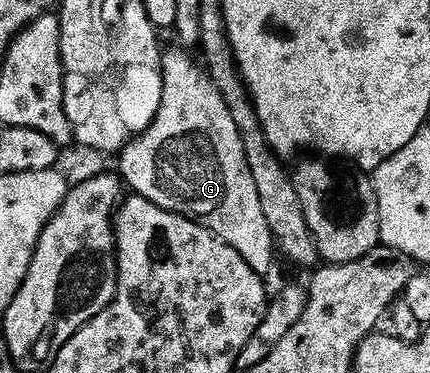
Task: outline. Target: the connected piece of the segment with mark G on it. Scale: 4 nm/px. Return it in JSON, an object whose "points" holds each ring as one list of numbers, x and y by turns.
{"points":[[182,47,178,49,167,48,162,54,162,98,160,99,160,111,156,115,154,122,146,128,143,133,137,134,129,142,130,145,122,153,122,170,120,176,127,186,130,185,135,194,152,203,156,203,161,209,167,209,173,213,179,213,181,217,188,217,192,221,204,226,205,229,211,229,224,243,228,243,248,265,257,271,260,275,266,275,266,272,274,265,274,253,276,254,276,242,274,233,270,230,268,218,264,213,264,207,261,205,260,191,257,190,256,181,253,179,252,171,249,170,248,159,245,157,244,143,241,139,241,132,237,130,236,122,232,119,232,112,228,109,220,91,214,85,209,72,199,62,194,62,189,57,187,50]]}

